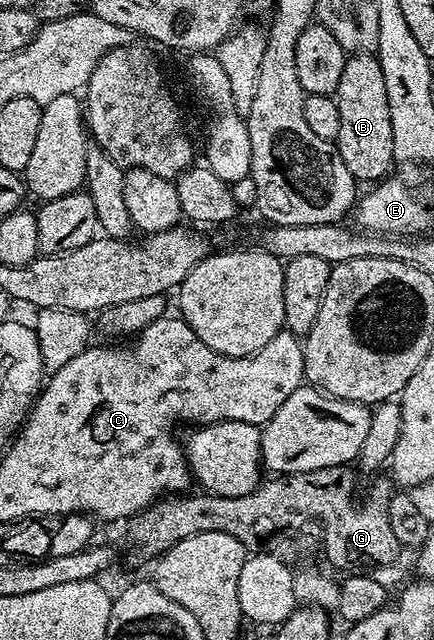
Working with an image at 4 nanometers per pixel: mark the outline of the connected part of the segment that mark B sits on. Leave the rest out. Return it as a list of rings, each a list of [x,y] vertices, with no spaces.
[[[354,53],[344,65],[344,74],[336,92],[340,111],[339,135],[336,146],[348,173],[356,181],[381,181],[395,166],[392,153],[392,117],[388,117],[388,89],[384,89],[384,73],[377,58],[370,53]]]

